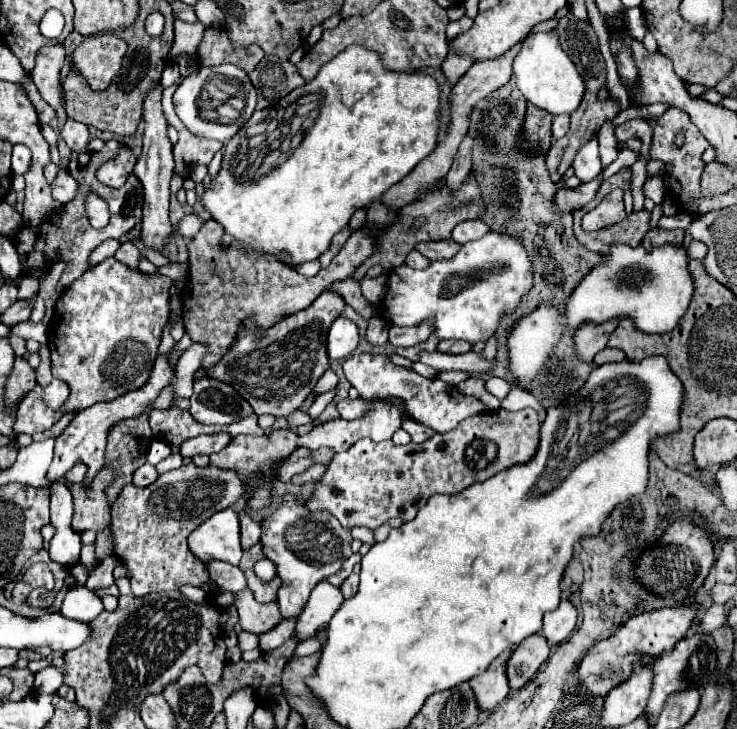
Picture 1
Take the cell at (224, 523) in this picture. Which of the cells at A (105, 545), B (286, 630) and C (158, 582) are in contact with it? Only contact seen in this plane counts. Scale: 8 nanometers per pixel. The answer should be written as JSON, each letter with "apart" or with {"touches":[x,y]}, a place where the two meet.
{"A":"apart","B":"apart","C":{"touches":[195,528]}}

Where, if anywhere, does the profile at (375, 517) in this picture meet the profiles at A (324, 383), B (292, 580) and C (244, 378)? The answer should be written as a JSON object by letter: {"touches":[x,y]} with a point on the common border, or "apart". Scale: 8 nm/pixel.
{"A":"apart","B":{"touches":[328,516]},"C":"apart"}

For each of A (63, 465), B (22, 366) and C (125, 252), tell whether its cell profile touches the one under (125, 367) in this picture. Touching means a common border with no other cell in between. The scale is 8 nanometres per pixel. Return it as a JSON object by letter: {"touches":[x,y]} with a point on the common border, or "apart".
{"A":{"touches":[122,393]},"B":{"touches":[27,393]},"C":{"touches":[124,263]}}

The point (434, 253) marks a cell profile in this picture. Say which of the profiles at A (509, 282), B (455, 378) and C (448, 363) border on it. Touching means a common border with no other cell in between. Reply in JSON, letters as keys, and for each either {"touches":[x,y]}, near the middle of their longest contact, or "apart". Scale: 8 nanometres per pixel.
{"A":{"touches":[448,258]},"B":"apart","C":"apart"}

